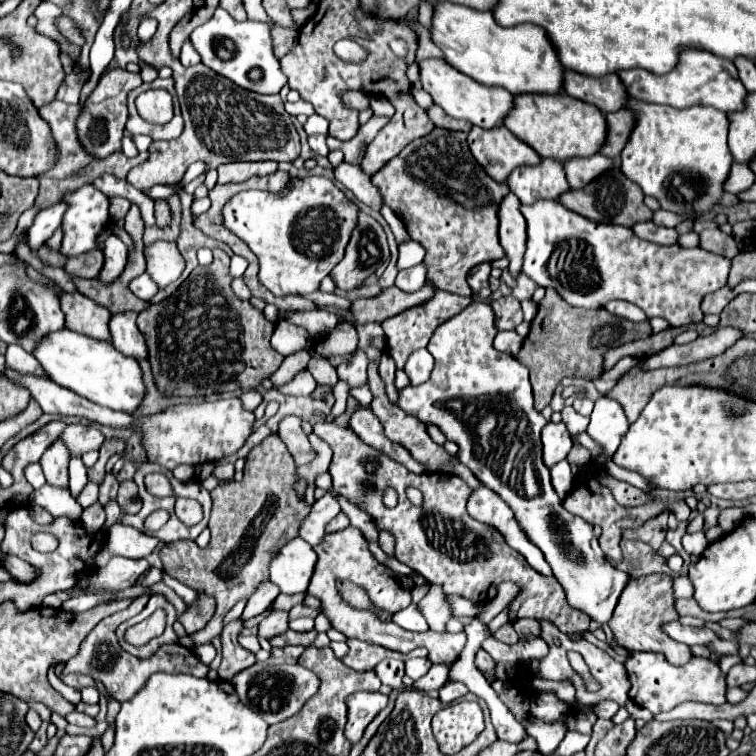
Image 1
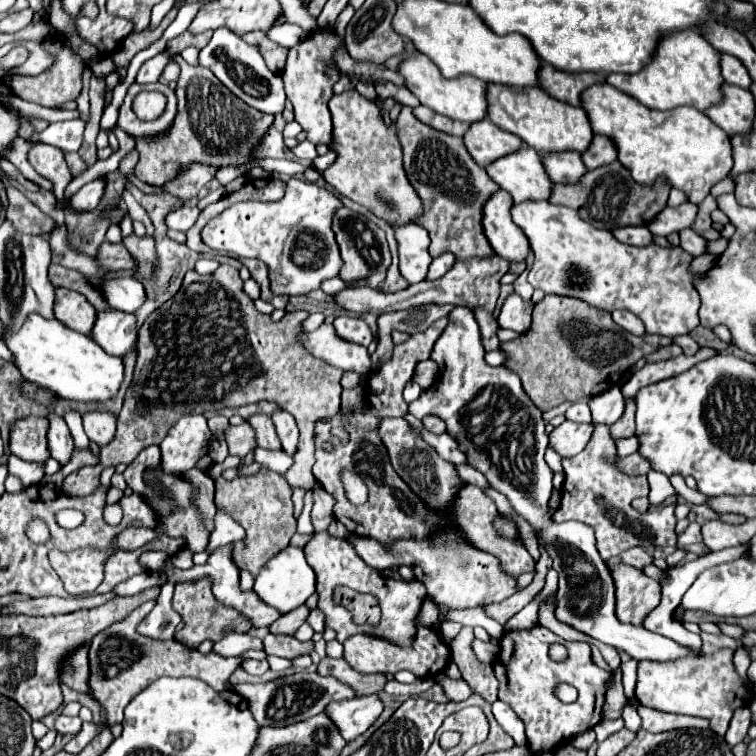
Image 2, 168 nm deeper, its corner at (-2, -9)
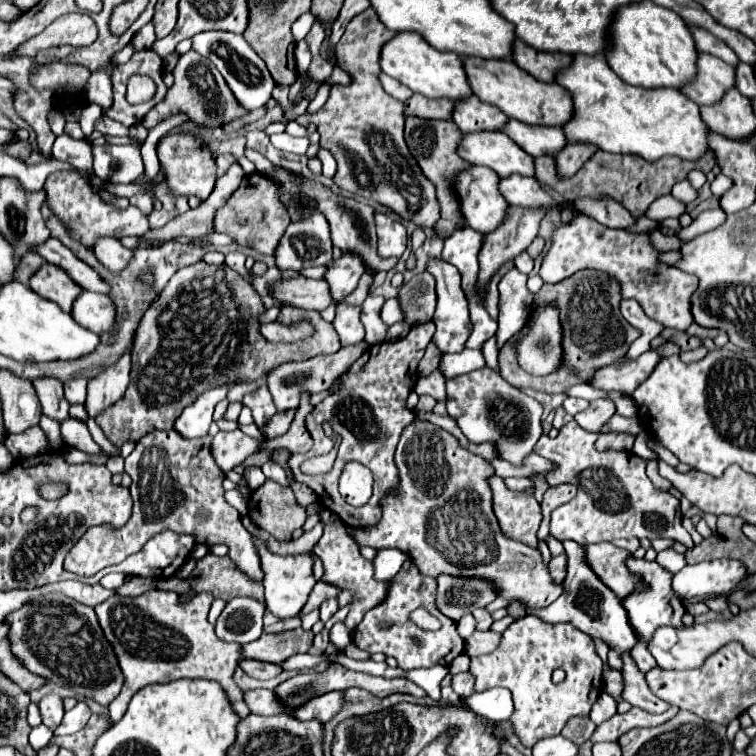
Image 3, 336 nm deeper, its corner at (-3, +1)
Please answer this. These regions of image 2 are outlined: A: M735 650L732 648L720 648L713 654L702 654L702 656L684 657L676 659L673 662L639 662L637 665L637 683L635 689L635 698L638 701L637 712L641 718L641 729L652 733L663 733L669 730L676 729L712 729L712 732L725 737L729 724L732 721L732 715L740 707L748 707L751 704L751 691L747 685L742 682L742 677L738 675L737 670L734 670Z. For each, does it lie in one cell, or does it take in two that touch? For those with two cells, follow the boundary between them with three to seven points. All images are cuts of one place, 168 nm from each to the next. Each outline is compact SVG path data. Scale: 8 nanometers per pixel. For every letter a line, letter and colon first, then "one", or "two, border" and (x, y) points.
A: two, border (638, 703), (671, 713), (701, 717), (708, 722), (710, 727)

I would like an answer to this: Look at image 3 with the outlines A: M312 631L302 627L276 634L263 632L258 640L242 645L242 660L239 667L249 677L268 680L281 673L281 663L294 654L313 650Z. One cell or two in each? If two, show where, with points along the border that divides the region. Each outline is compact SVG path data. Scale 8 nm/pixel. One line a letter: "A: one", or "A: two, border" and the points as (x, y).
A: two, border (242, 658), (252, 657), (254, 659), (271, 661), (279, 665)

